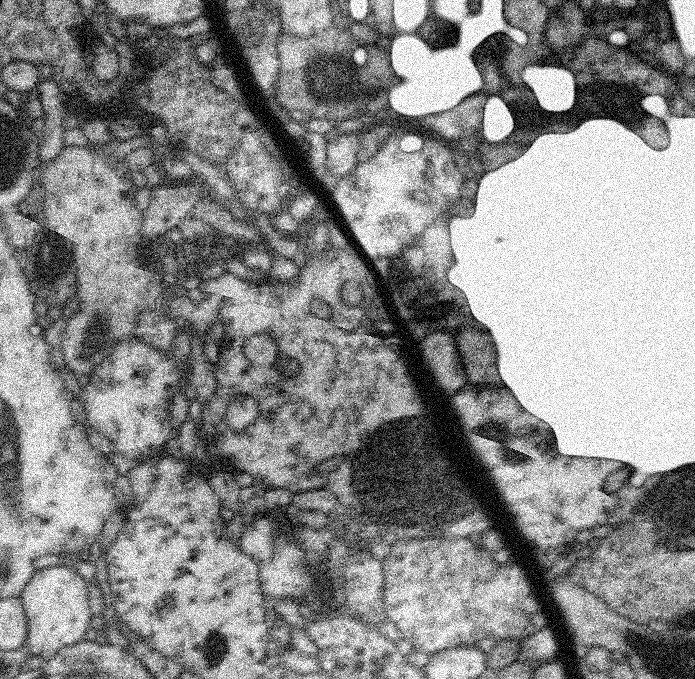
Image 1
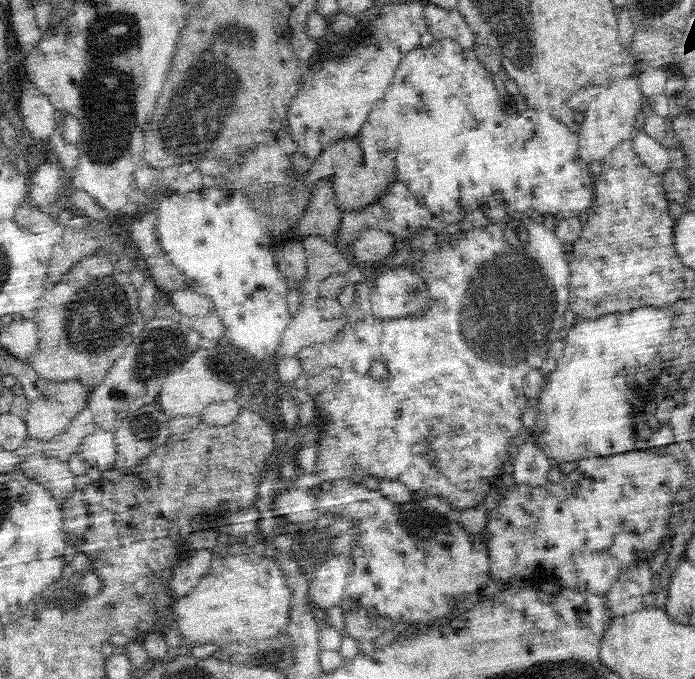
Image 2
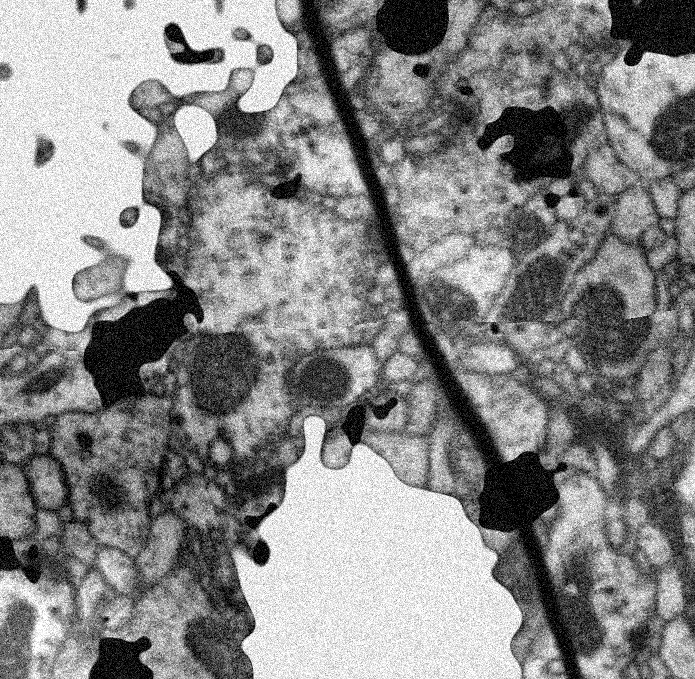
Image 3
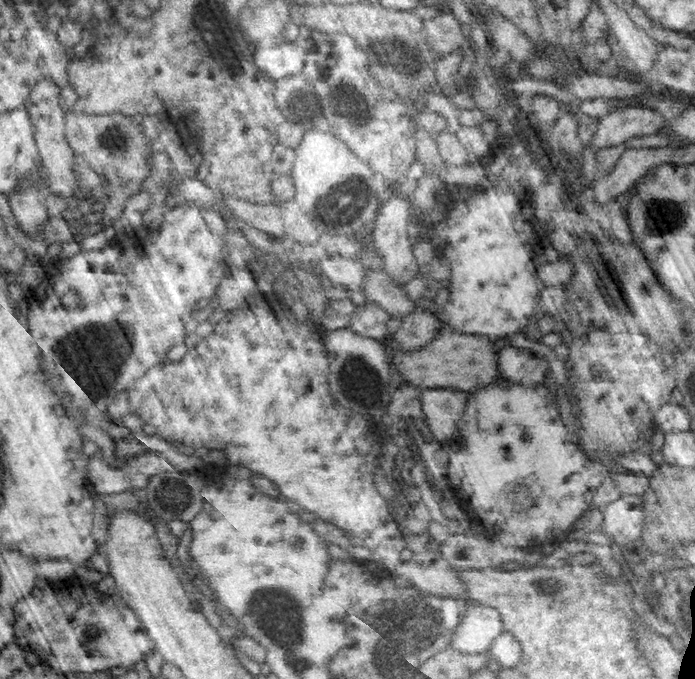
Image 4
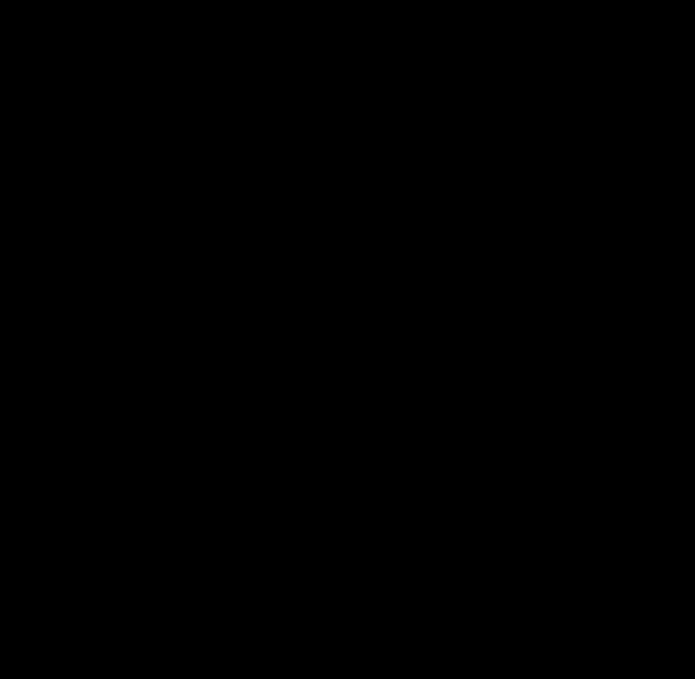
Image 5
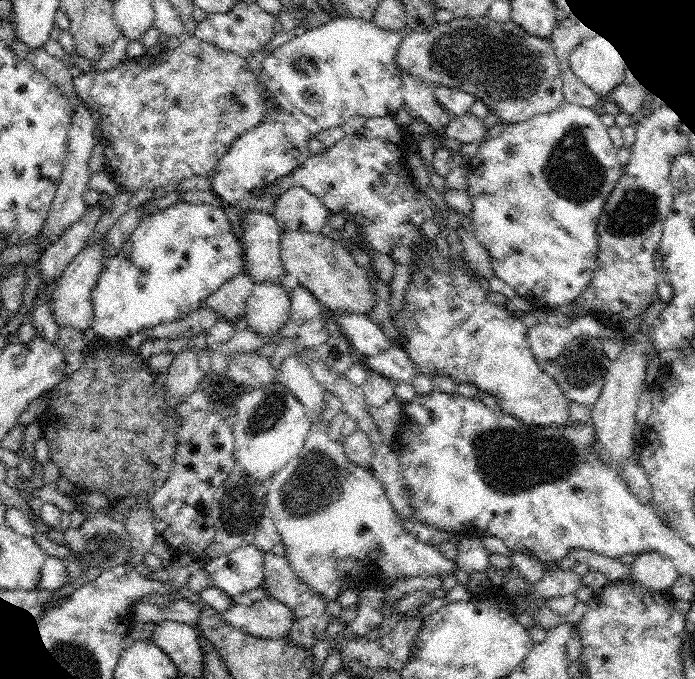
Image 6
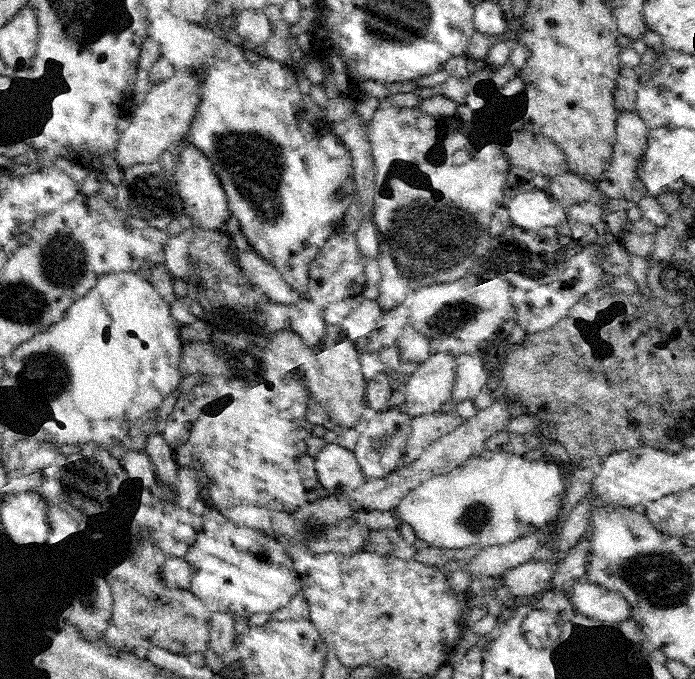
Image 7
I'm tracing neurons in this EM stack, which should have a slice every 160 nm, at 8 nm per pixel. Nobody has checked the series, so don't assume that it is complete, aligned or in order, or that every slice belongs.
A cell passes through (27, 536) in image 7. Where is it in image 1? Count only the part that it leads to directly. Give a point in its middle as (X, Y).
(457, 668)

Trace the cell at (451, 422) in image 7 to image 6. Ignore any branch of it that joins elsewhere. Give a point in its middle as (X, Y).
(190, 325)

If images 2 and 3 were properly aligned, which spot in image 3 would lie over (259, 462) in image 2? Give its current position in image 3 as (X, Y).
(405, 210)

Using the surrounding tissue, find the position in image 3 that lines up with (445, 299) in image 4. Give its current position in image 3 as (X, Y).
(451, 422)

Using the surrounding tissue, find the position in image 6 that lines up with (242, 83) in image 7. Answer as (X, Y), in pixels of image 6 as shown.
(562, 517)

